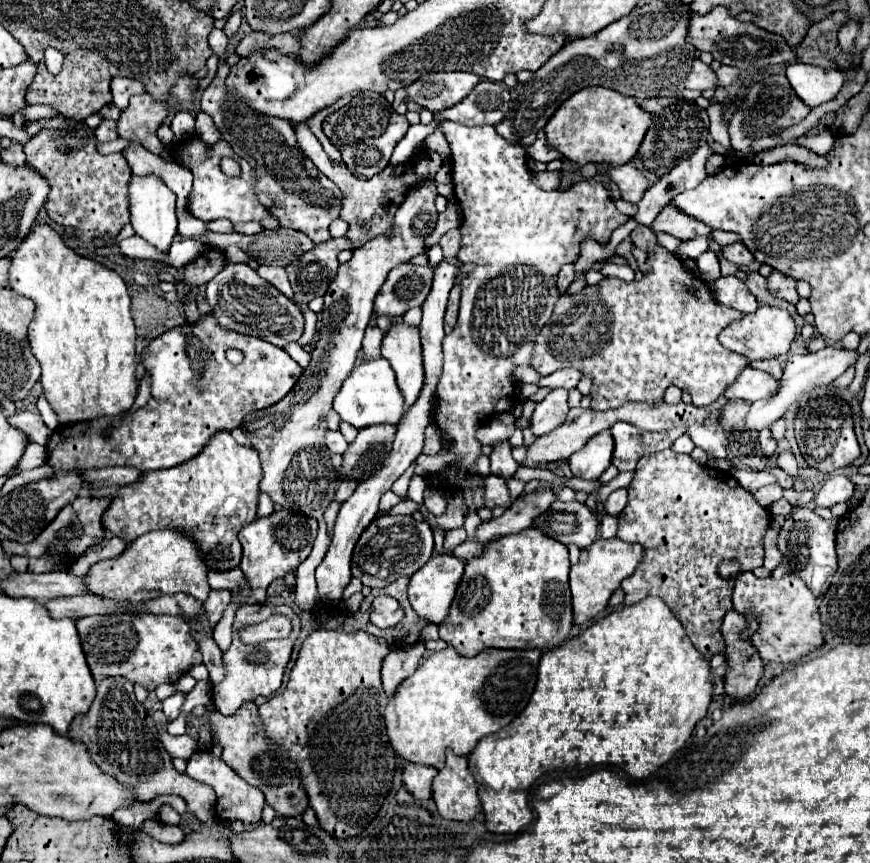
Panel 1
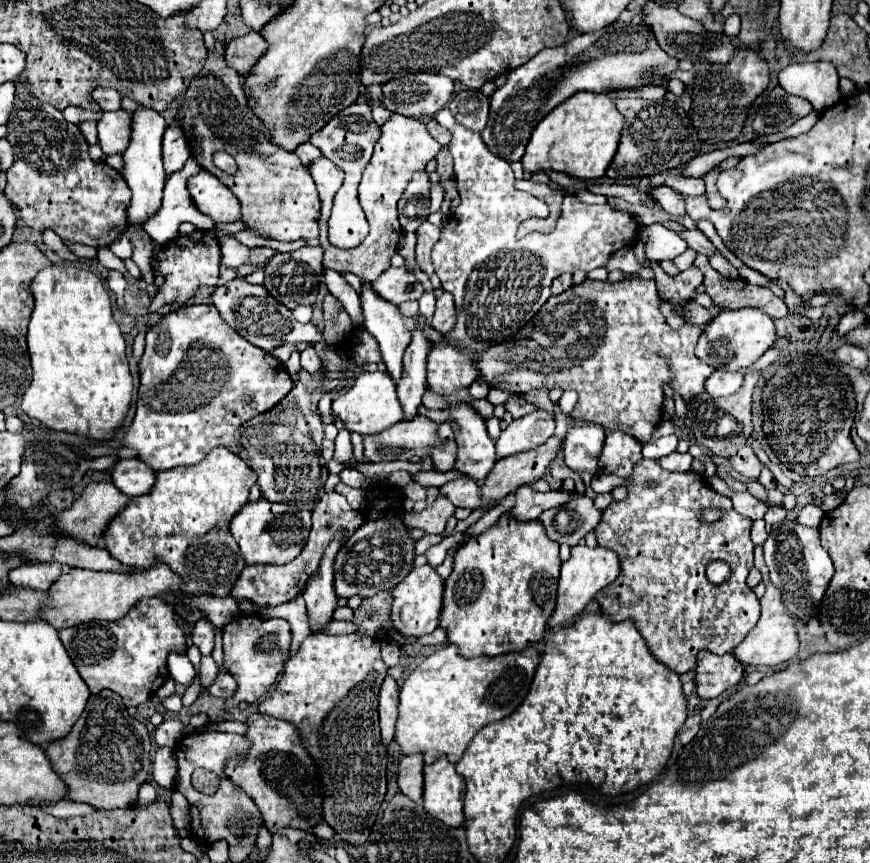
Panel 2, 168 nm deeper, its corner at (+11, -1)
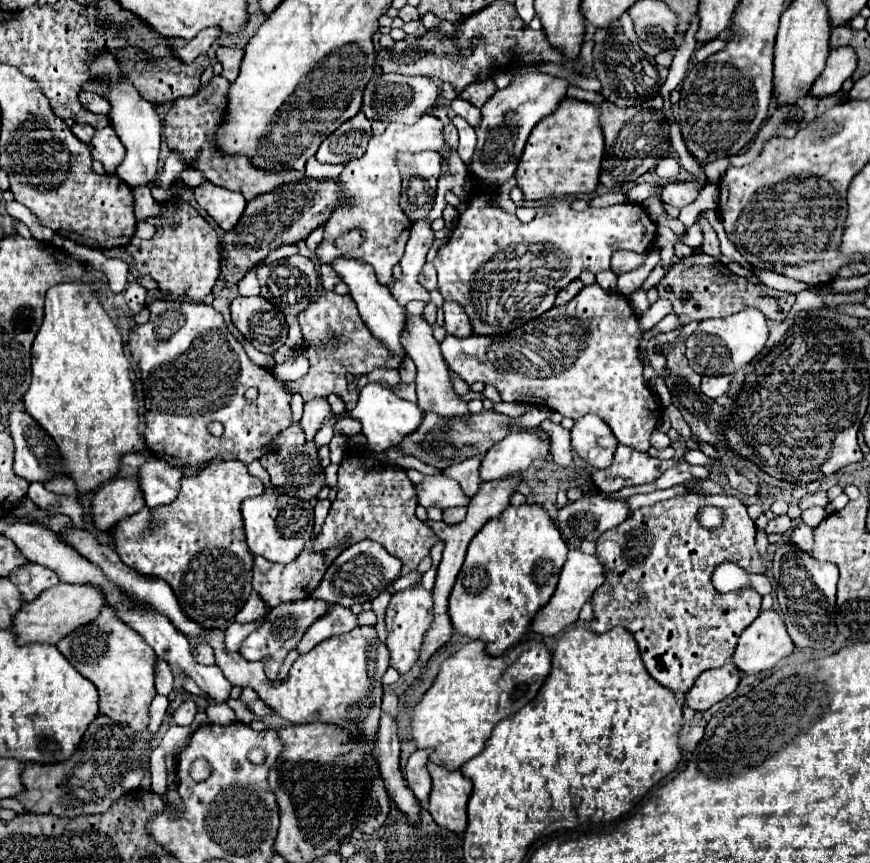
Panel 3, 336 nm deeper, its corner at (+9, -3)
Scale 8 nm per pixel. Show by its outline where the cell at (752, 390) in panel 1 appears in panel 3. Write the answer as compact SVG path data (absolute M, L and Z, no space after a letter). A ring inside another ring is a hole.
M727 375L703 377L703 379L701 379L701 391L703 391L707 397L717 399L717 397L721 397L721 395L727 393L729 383L731 383L731 377L727 377Z

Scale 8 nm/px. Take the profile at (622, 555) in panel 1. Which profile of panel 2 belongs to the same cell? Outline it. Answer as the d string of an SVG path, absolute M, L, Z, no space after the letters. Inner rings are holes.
M575 545L571 547L571 557L561 565L561 577L559 577L559 589L557 589L557 605L553 615L549 617L547 627L567 625L569 619L577 617L585 605L595 597L597 591L607 587L615 577L619 575L619 557L617 553L603 549L603 547L587 547L587 545Z

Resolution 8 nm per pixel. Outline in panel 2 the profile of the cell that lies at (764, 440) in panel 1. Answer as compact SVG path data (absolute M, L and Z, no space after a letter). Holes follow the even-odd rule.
M749 445L741 447L737 455L729 457L729 465L745 479L757 479L761 473L761 463Z

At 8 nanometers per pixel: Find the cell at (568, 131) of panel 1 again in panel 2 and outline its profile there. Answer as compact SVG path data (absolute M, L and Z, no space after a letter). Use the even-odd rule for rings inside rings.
M575 93L569 101L563 101L537 125L527 145L525 157L521 159L523 171L559 171L579 181L591 181L605 175L623 129L623 117L615 109L615 103L605 93Z

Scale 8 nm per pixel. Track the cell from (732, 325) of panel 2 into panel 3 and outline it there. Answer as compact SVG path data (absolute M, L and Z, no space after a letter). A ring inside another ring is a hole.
M747 307L725 319L707 319L687 339L689 367L699 375L731 375L747 365L765 349L769 331L767 319L759 309Z

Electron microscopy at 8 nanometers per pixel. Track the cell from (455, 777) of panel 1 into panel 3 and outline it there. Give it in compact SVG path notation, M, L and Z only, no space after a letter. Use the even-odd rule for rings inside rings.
M427 763L429 775L433 779L433 789L429 795L429 813L435 823L461 833L467 827L467 799L471 795L471 781L461 775L461 771L447 771L435 763Z

